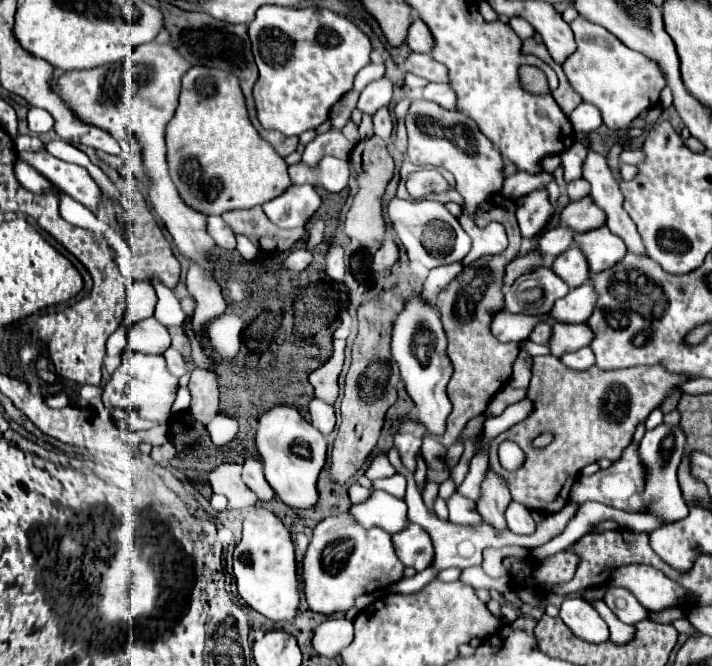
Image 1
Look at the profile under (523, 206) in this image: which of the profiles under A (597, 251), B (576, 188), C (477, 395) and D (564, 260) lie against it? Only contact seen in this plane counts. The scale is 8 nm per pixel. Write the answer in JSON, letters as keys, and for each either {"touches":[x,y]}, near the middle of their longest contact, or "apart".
{"A":"apart","B":"apart","C":{"touches":[517,220]},"D":"apart"}

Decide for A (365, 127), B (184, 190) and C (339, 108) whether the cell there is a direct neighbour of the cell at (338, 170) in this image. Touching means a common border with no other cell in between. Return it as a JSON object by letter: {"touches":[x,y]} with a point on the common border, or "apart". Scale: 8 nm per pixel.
{"A":"apart","B":{"touches":[290,176]},"C":"apart"}

